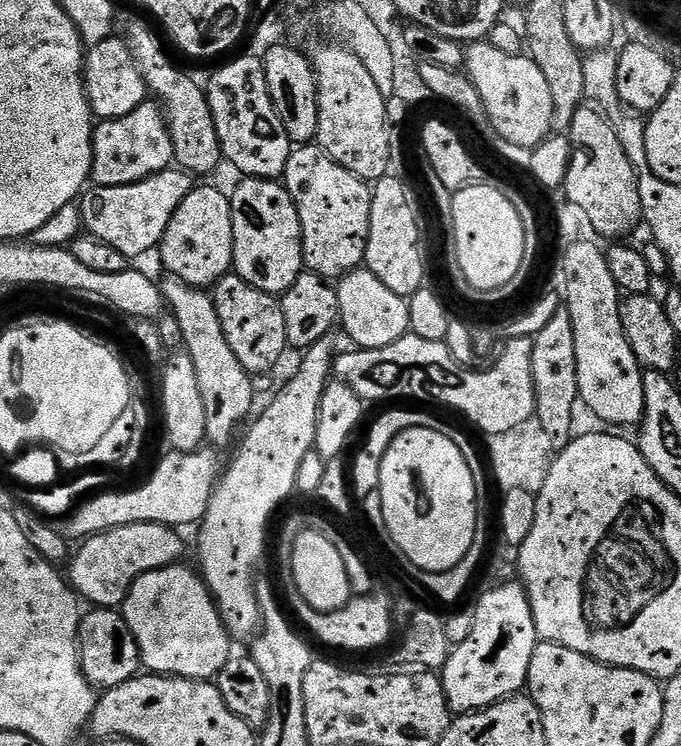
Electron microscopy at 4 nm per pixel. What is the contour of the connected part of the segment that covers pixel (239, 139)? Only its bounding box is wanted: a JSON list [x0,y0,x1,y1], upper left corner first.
[206,55,294,180]

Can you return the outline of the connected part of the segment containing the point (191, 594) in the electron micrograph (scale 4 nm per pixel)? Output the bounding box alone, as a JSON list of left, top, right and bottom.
[122,562,233,681]

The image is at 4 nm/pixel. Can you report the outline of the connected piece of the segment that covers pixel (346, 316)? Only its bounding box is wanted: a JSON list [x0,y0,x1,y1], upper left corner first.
[336,266,412,348]

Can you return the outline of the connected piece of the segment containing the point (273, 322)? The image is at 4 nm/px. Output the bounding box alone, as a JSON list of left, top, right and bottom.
[210,274,290,378]

